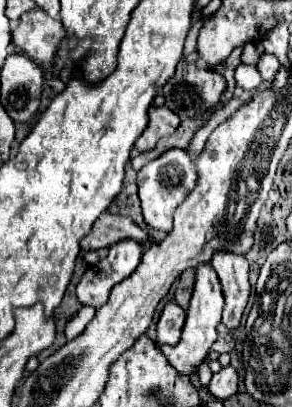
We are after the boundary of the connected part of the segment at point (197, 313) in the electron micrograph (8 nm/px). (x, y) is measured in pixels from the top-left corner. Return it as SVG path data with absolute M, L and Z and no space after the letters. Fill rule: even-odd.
M210 264L198 266L196 286L194 286L194 294L192 294L190 308L188 308L188 314L186 314L186 324L184 324L184 330L182 330L182 340L176 346L160 346L160 350L164 352L168 362L180 374L184 374L184 376L196 374L200 364L206 360L212 344L216 342L216 326L220 324L222 308L224 308L224 296L222 296L222 290L220 290L218 276L214 274L214 268Z

